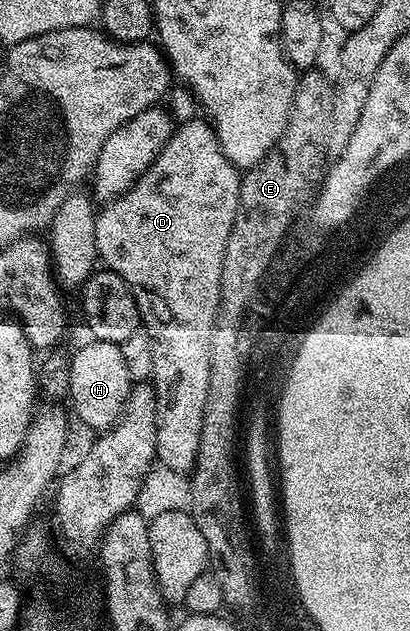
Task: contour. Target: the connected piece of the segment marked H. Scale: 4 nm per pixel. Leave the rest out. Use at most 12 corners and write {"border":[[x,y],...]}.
{"border":[[123,345],[72,352],[69,402],[92,431],[119,420],[133,380]]}

